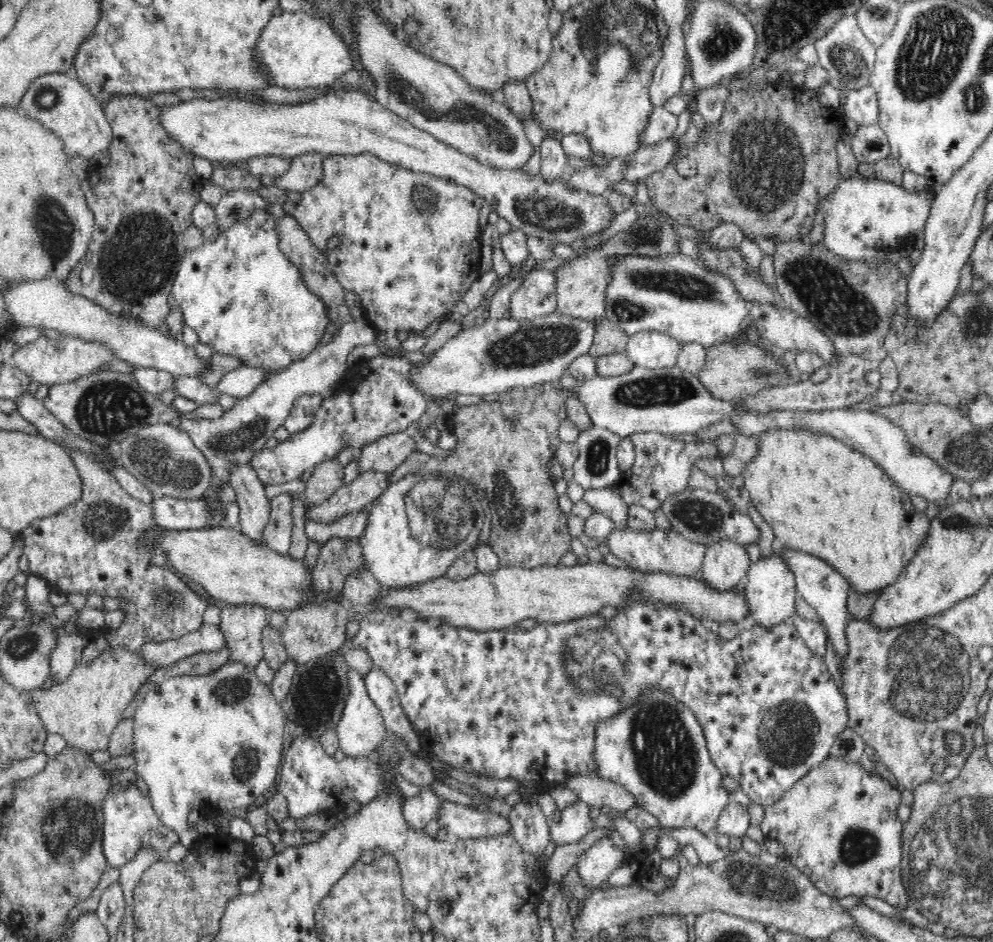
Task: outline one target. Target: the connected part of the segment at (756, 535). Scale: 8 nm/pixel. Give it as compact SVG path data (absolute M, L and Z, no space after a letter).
M691 488L680 490L676 494L671 494L662 503L661 510L668 518L671 529L674 529L675 533L706 546L720 543L722 540L730 540L748 546L759 544L762 538L762 534L754 525L752 518L748 514L742 514L731 508L726 499L718 492Z

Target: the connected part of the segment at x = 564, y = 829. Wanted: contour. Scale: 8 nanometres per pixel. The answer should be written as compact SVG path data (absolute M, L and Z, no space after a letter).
M578 800L561 810L559 822L550 821L550 840L556 847L578 842L584 836L595 834L589 808L590 805Z

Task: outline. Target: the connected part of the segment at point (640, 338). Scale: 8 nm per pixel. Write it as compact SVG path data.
M640 331L629 335L624 353L634 366L652 370L677 364L681 343L658 331Z

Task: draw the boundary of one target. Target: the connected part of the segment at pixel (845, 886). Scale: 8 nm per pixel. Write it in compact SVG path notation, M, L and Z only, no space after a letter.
M828 756L820 764L805 773L797 780L781 797L773 801L771 805L764 808L764 818L760 828L766 839L777 840L784 845L784 857L788 864L800 868L808 876L809 880L823 893L833 898L842 899L847 896L868 896L869 899L879 899L888 902L898 911L912 905L909 894L904 887L902 877L901 860L903 855L903 828L904 823L898 818L898 806L900 806L900 788L893 788L890 783L875 773L869 774L864 770L862 764L855 761L845 761L840 757Z

